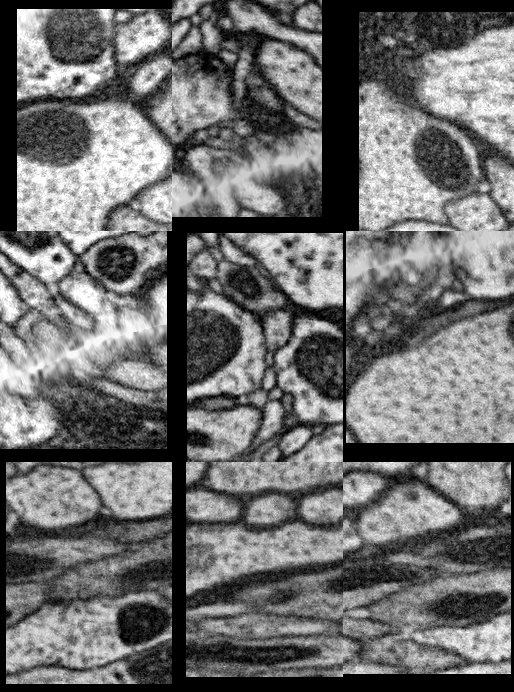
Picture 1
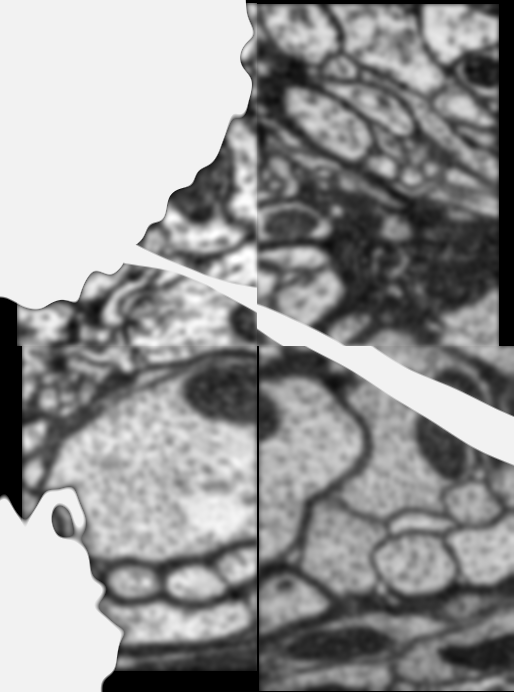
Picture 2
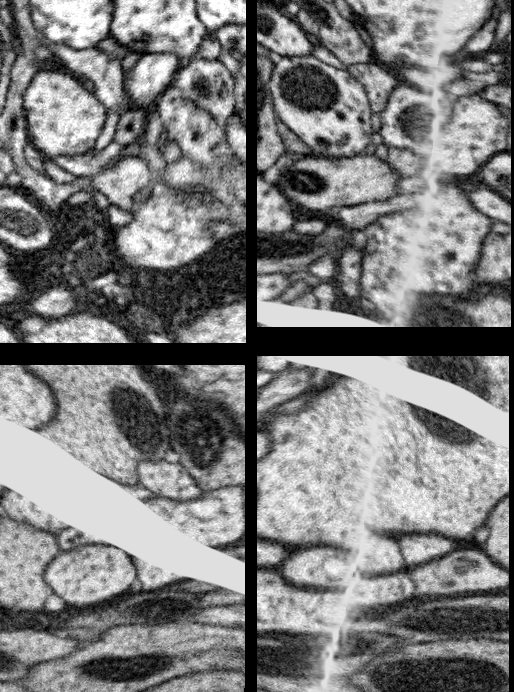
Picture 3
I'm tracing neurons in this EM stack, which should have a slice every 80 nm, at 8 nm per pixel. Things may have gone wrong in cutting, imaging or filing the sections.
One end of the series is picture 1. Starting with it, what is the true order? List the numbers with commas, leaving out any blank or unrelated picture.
1, 2, 3

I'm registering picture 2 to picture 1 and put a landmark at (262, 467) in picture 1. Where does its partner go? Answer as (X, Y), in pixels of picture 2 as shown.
(118, 538)

